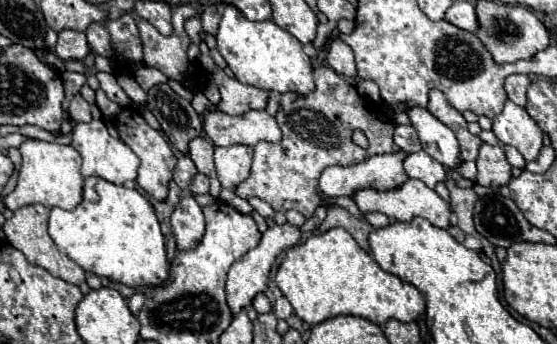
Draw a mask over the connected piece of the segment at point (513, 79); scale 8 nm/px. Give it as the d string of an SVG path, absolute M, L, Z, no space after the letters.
M510 75L504 83L506 87L506 93L508 93L508 99L514 101L516 105L524 107L526 105L526 91L530 87L530 77L528 75Z

